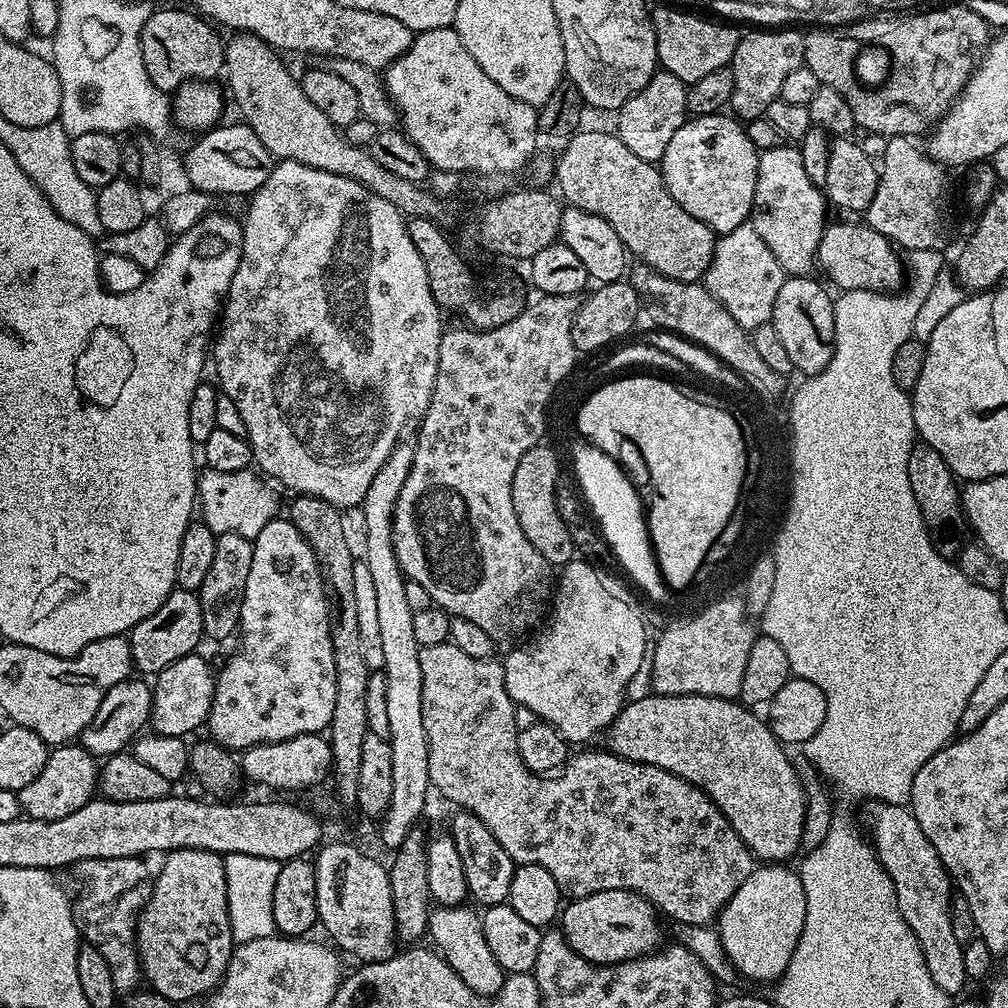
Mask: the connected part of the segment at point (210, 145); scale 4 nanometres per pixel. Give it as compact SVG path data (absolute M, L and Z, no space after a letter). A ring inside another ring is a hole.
M243 122L236 124L225 123L208 129L199 137L200 140L184 156L184 172L193 189L206 192L213 198L219 196L244 196L251 197L252 193L259 190L262 182L270 178L274 167L274 158L258 142L258 134L250 130Z

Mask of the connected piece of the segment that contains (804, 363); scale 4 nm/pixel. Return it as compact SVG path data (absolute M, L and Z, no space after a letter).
M811 275L788 276L778 292L778 296L774 299L773 314L770 321L774 326L774 330L778 330L778 338L790 358L793 369L797 373L804 372L800 374L803 374L805 377L816 376L822 370L826 370L826 366L832 357L832 341L834 340L833 297L831 295L828 297L829 289L823 283L820 285L818 281L812 279Z

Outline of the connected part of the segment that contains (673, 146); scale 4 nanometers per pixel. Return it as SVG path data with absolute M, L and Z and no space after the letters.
M717 114L692 116L685 120L678 134L670 138L670 146L666 146L666 154L658 162L658 167L674 202L678 202L686 214L698 218L698 222L706 222L713 232L723 234L737 230L751 217L759 161L760 152L754 142L750 142L745 125L731 115Z

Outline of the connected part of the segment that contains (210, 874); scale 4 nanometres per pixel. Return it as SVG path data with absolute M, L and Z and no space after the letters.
M183 848L177 852L169 852L163 857L164 865L161 866L160 872L155 873L154 883L152 886L152 896L148 904L142 911L136 921L136 946L140 958L140 967L143 975L150 983L151 991L162 994L166 999L179 1002L179 1000L192 1000L195 996L200 996L203 992L211 993L223 981L224 971L228 968L228 963L232 961L234 951L234 941L232 939L232 923L228 913L228 875L224 869L224 861L221 853L211 852L210 850L198 850L197 848Z

